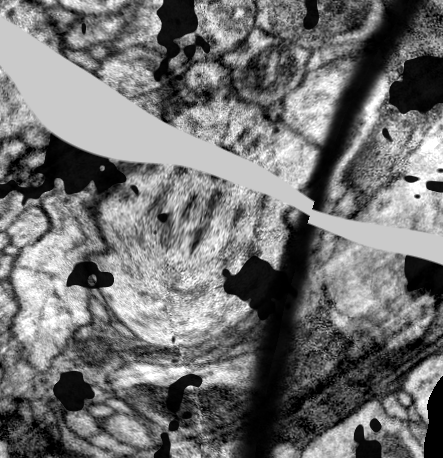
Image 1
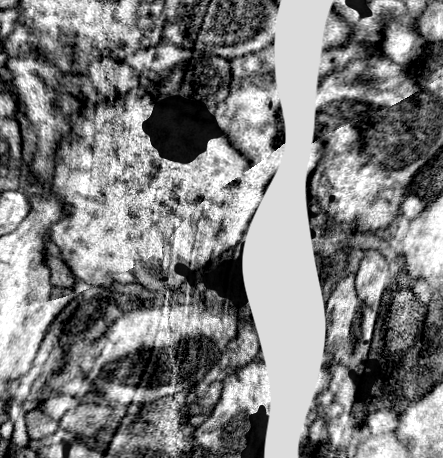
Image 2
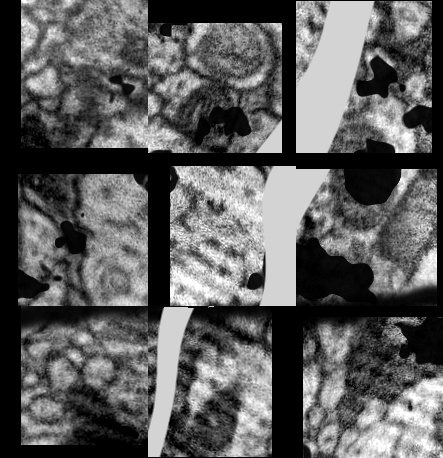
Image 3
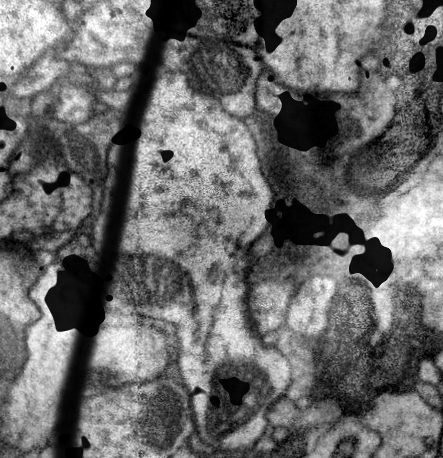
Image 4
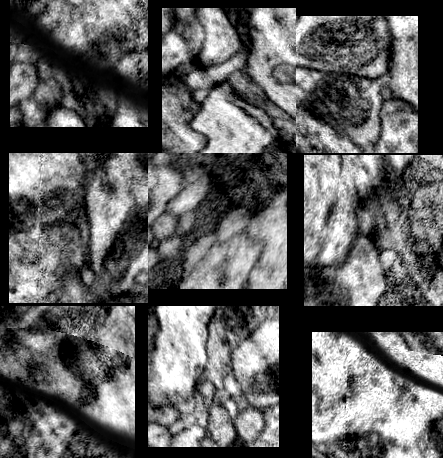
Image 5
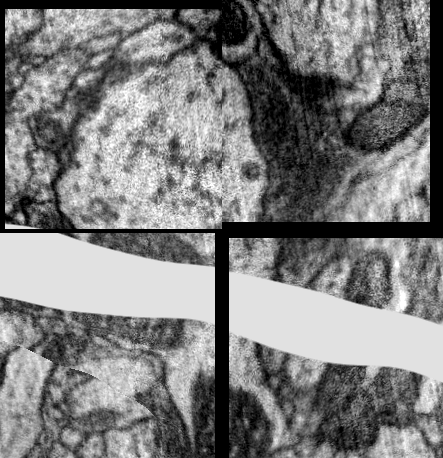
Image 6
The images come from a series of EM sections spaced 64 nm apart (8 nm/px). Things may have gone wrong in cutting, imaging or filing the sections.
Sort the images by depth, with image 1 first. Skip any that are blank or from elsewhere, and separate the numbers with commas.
1, 2, 3, 5, 4, 6

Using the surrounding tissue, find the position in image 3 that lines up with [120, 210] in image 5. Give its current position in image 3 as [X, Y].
[222, 358]

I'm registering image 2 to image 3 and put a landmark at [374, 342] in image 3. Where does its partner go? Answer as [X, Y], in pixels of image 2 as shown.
[384, 339]

